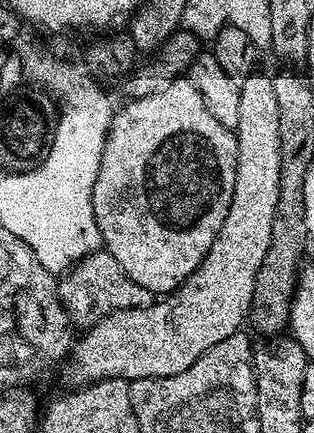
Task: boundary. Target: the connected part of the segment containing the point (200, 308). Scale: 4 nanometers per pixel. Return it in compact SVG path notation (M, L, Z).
M256 70L253 71L251 76L243 77L238 87L240 89L238 94L238 126L234 129L236 141L238 142L238 158L236 159L236 173L234 174L234 194L230 202L230 210L226 210L222 230L218 230L206 258L202 258L202 262L196 267L194 274L186 277L180 287L174 289L171 294L157 299L148 308L131 308L130 310L120 308L114 314L110 314L106 318L99 320L98 323L93 324L91 328L83 333L84 337L81 340L79 337L75 341L74 347L66 360L68 376L73 380L73 385L91 386L98 380L127 380L131 382L142 378L166 378L174 374L182 374L182 370L194 366L194 362L198 362L198 358L202 358L202 354L206 354L206 350L210 350L210 346L218 346L218 342L222 342L222 338L230 338L230 334L241 331L245 327L244 324L246 324L252 311L254 282L258 278L258 266L262 266L262 258L266 258L266 250L270 250L270 238L274 230L274 210L278 206L278 169L280 163L282 163L282 141L278 139L278 101L276 101L274 95L272 76L268 74L263 76L260 70Z

